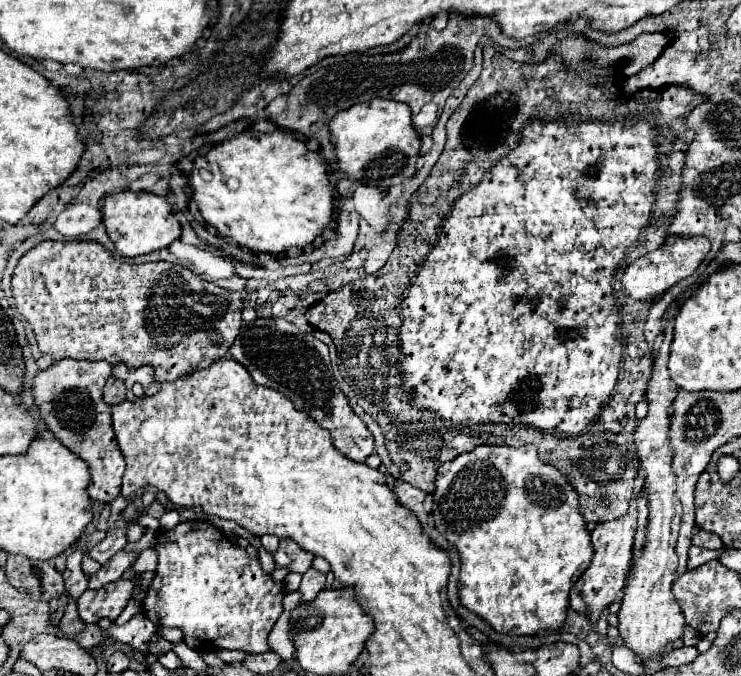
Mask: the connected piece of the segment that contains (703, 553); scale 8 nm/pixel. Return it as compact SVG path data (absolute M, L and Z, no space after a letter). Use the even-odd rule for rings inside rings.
M691 547L691 549L689 549L689 559L687 559L687 569L695 569L695 567L705 565L705 563L711 561L711 559L717 559L721 551L723 551L723 549L711 551L711 549L703 549L703 547Z

